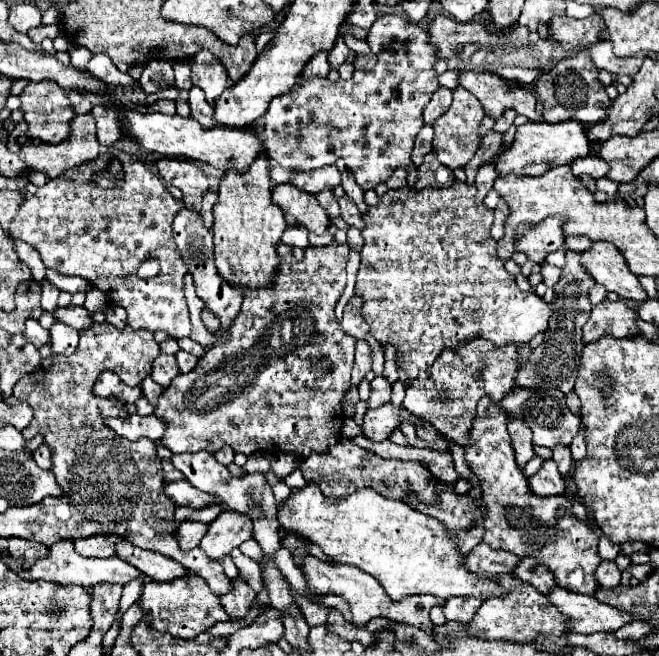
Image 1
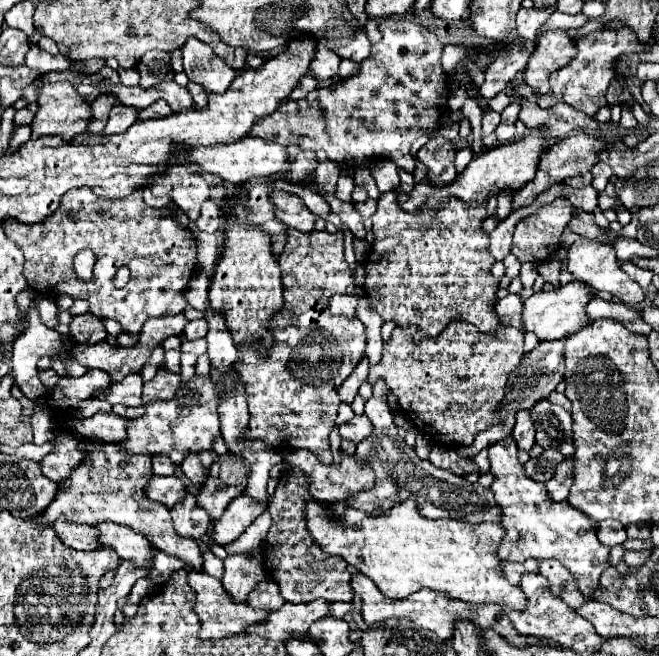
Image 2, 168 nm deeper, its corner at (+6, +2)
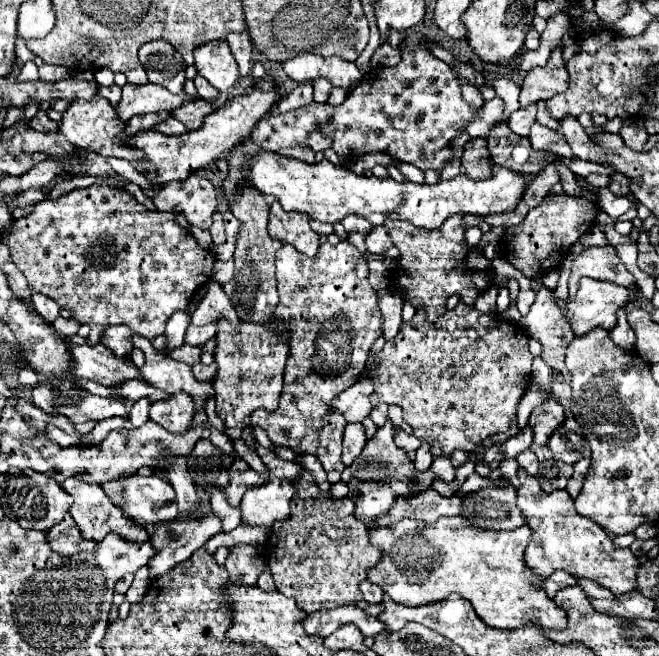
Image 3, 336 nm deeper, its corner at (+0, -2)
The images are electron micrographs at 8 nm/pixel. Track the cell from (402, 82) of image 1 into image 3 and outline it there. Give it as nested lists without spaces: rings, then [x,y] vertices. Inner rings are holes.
[[[411,34],[401,44],[401,50],[403,50],[403,60],[397,66],[373,70],[371,78],[361,80],[361,84],[347,94],[347,98],[341,106],[313,102],[309,106],[299,108],[297,112],[265,116],[251,130],[253,142],[257,146],[261,146],[263,150],[271,150],[271,152],[275,152],[279,148],[287,148],[287,146],[307,146],[315,152],[319,152],[323,148],[335,148],[335,152],[341,158],[357,158],[357,156],[371,154],[371,152],[387,152],[389,156],[395,156],[401,162],[415,164],[421,170],[443,170],[445,164],[449,164],[453,160],[451,142],[465,132],[467,124],[477,116],[479,110],[471,108],[463,100],[461,88],[459,88],[451,68],[425,50],[425,42],[423,42],[421,34]]]

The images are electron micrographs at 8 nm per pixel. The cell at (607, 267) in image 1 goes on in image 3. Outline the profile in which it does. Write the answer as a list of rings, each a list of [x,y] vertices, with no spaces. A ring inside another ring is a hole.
[[[591,246],[591,248],[585,248],[581,254],[577,254],[569,276],[569,298],[575,296],[577,282],[583,276],[589,276],[595,280],[609,280],[623,286],[631,286],[635,282],[633,274],[623,266],[613,246],[603,246],[603,248]]]

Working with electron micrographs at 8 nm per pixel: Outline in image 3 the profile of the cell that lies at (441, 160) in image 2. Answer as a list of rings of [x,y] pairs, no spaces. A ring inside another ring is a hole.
[[[483,138],[471,139],[463,147],[461,164],[472,180],[491,178],[491,158],[487,150],[487,141]]]

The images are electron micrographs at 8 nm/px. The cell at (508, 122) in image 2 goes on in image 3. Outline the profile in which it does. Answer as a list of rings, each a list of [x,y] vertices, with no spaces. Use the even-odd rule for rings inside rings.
[[[531,104],[527,108],[519,108],[517,112],[511,114],[509,128],[519,136],[529,136],[529,128],[535,122],[535,114],[537,114],[537,106],[535,104]]]

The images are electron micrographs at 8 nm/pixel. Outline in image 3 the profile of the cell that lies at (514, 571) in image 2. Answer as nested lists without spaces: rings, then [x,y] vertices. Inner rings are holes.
[[[555,572],[553,576],[549,576],[549,578],[543,582],[543,588],[545,588],[545,592],[547,592],[551,598],[555,598],[555,594],[557,594],[559,590],[569,588],[569,586],[577,586],[577,584],[579,584],[579,578],[567,574],[567,572]]]

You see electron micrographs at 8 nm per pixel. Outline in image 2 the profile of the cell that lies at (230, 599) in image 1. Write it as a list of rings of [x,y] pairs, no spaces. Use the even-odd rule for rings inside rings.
[[[229,554],[225,558],[225,574],[221,578],[225,592],[235,600],[235,602],[245,602],[247,594],[261,582],[265,580],[267,572],[265,568],[243,556],[243,554]]]

